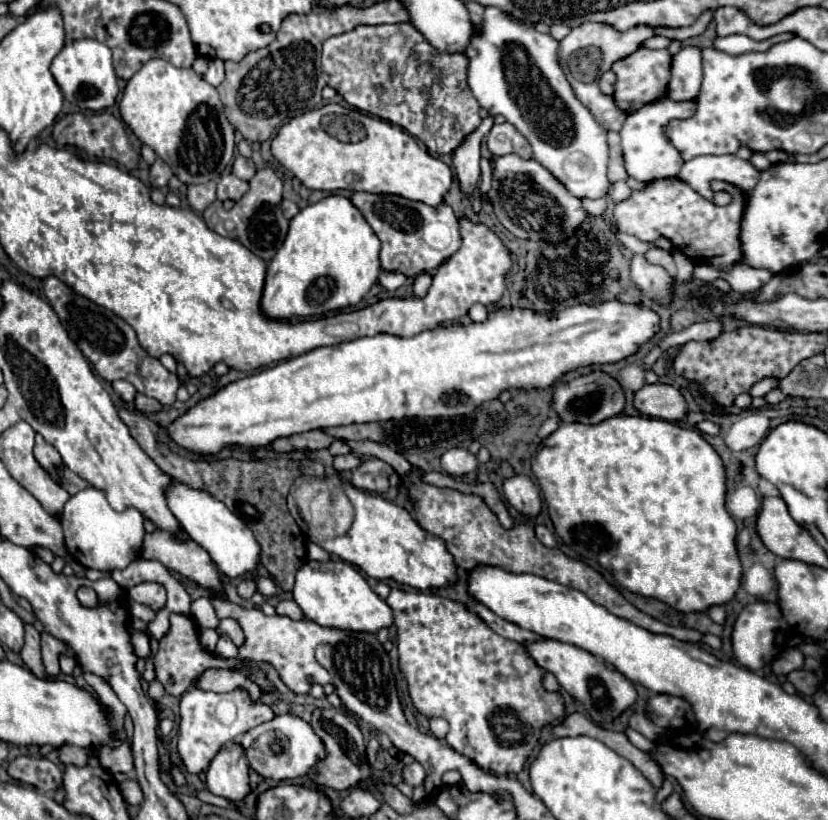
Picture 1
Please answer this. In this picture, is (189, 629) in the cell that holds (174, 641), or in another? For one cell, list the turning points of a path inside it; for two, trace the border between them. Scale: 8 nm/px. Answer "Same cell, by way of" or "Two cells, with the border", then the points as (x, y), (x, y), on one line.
Same cell, by way of (178, 630)

